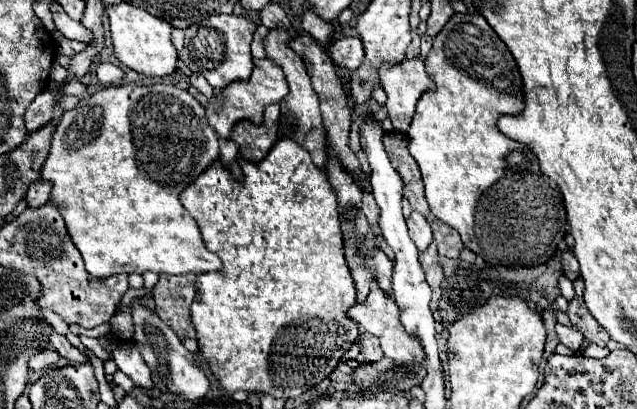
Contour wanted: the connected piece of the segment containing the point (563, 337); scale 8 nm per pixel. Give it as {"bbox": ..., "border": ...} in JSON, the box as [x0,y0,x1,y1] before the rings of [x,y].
{"bbox":[555,325,583,353],"border":[[[555,325],[555,331],[557,331],[557,335],[559,335],[559,341],[565,345],[565,347],[569,347],[573,353],[581,347],[581,341],[583,341],[583,335],[577,331],[577,329],[573,329],[573,327],[565,327],[565,325]]]}

